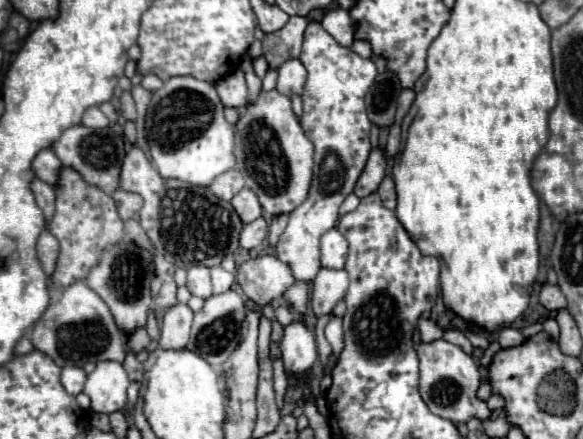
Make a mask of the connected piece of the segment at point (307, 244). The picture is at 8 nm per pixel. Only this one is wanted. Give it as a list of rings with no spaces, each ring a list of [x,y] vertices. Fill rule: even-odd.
[[[310,22],[304,32],[300,62],[308,72],[302,102],[302,130],[314,144],[314,180],[308,198],[290,214],[288,226],[276,244],[278,258],[292,266],[296,280],[310,282],[320,270],[320,236],[336,226],[338,208],[354,190],[360,172],[366,166],[370,144],[370,126],[364,96],[376,78],[376,66],[370,58],[360,58],[350,48],[340,46],[320,22]]]

